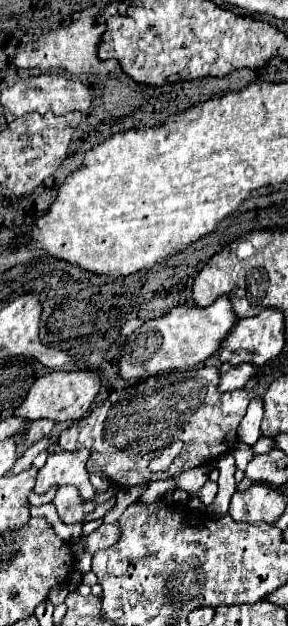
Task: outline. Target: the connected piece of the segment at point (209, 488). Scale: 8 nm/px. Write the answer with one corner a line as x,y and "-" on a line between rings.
207,481
205,485
199,491
197,491
197,495
201,499
201,501
206,506
208,506
213,502
217,494
217,490
218,490
218,485
216,482

